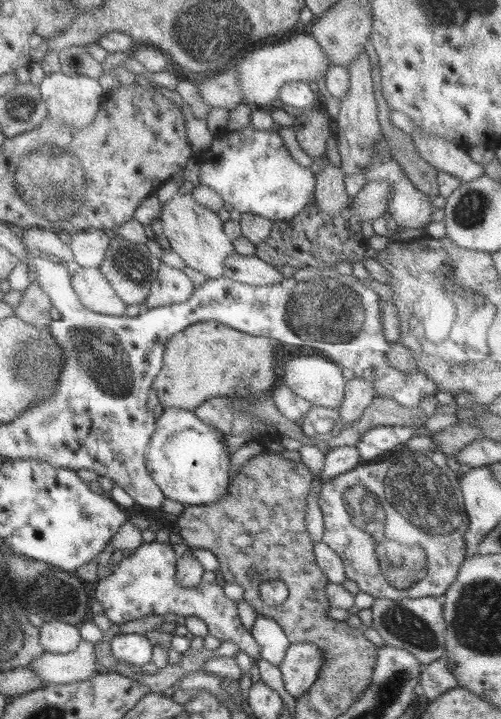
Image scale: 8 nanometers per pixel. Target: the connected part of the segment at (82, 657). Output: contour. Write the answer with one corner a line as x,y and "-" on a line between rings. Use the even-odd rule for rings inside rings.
82,639
74,652
52,654
44,651
29,665
45,685
74,684
103,671
94,656
94,649
94,644

